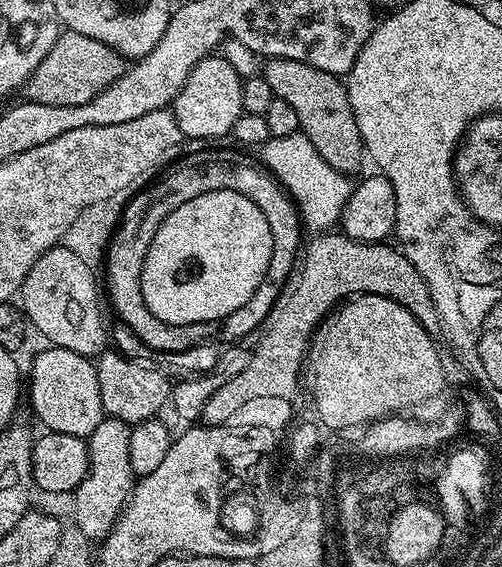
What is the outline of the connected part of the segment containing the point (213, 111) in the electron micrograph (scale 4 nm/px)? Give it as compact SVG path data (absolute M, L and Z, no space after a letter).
M211 56L200 60L200 64L196 64L196 68L192 68L192 72L188 76L184 88L180 88L176 100L172 103L176 120L180 124L183 135L185 135L187 139L227 137L227 135L231 133L238 118L244 114L242 108L243 75L238 75L237 68L234 67L228 59L218 57L219 56Z

